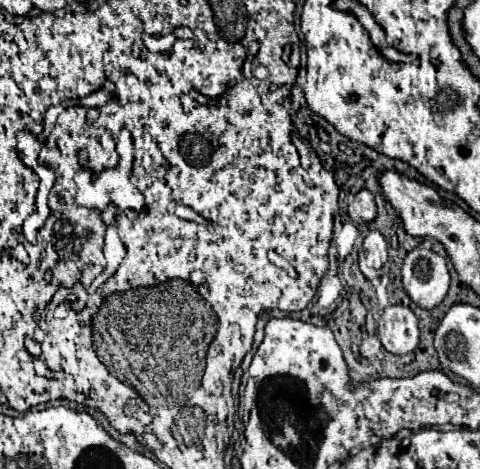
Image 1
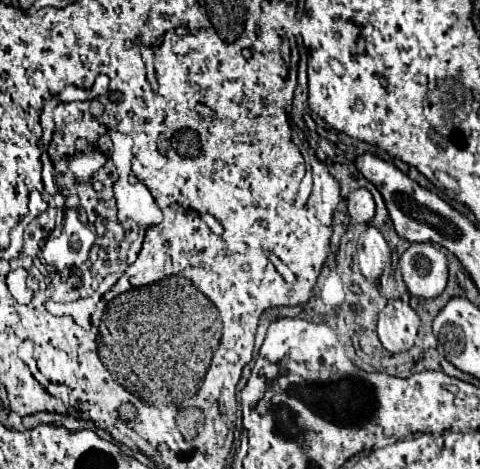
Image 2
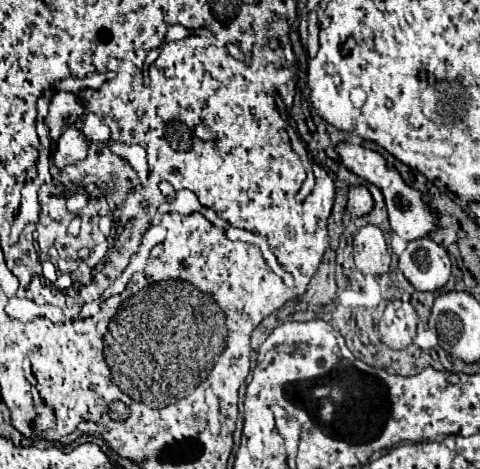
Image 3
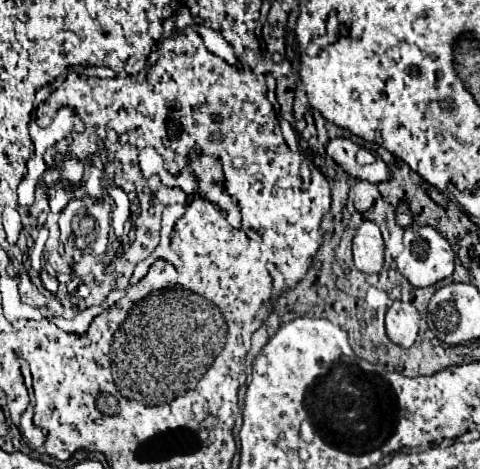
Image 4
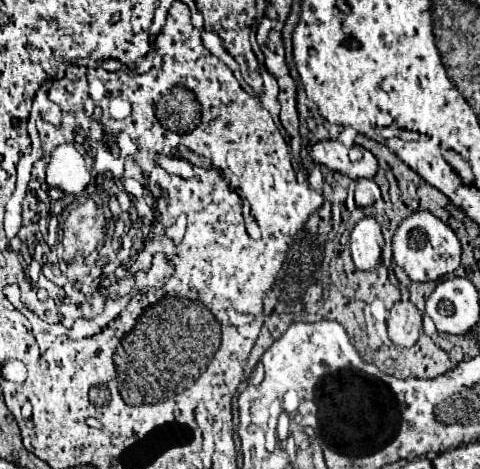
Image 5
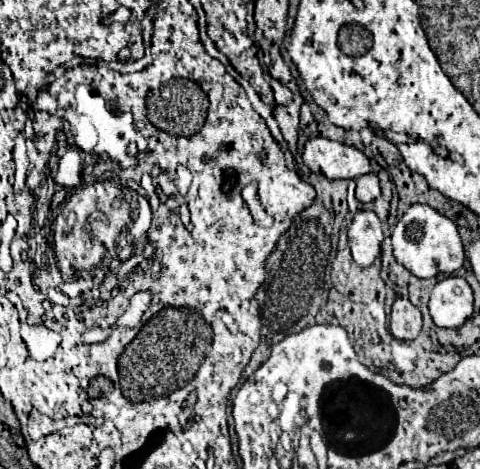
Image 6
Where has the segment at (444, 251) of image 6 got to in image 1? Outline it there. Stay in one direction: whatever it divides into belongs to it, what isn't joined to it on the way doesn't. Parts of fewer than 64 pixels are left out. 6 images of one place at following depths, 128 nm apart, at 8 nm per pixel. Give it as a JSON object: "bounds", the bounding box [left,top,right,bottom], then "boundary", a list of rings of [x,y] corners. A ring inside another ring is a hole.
{"bounds":[402,246,450,308],"boundary":[[[416,246],[402,262],[402,282],[414,304],[434,308],[448,292],[450,274],[446,260],[434,250]]]}

